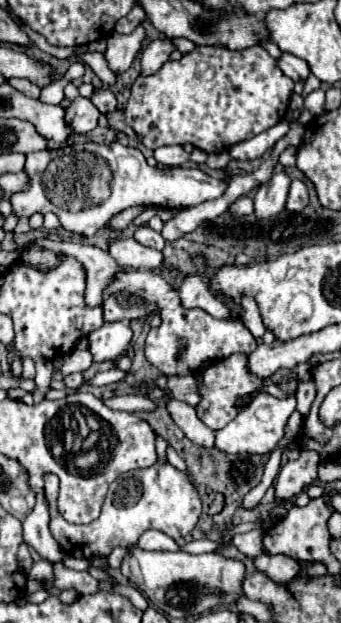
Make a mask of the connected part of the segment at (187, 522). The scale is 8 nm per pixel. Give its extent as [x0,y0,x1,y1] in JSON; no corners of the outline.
[44,463,202,559]

